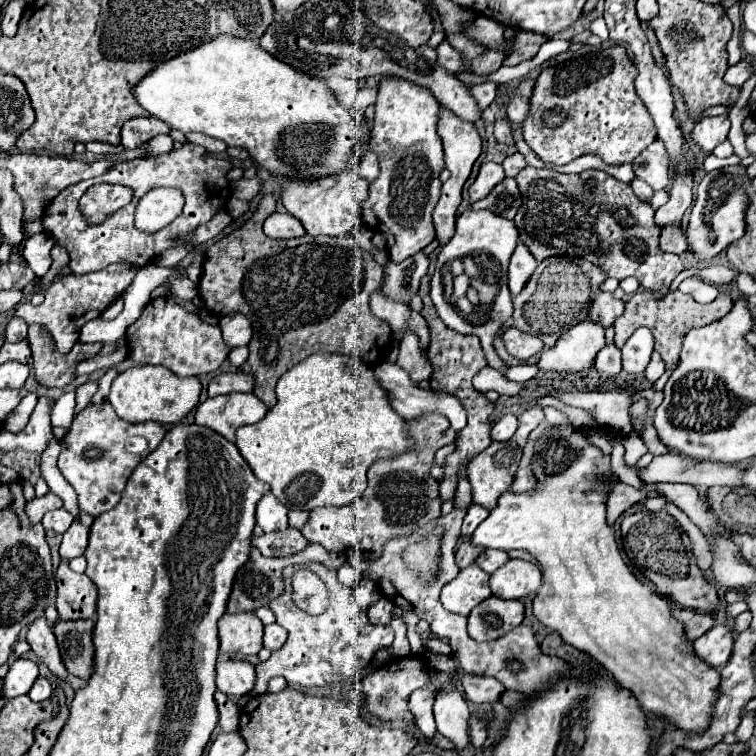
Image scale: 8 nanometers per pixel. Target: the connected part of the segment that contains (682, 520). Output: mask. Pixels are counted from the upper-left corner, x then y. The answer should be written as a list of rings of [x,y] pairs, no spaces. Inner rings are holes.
[[[668,500],[668,504],[666,504],[666,508],[668,508],[668,514],[674,516],[674,518],[678,520],[678,524],[684,528],[684,532],[690,536],[692,546],[694,546],[694,556],[696,556],[696,562],[698,562],[698,568],[700,568],[702,572],[706,572],[706,570],[710,568],[710,564],[712,564],[710,544],[708,544],[706,536],[704,536],[704,534],[690,522],[690,518],[688,518],[682,510],[678,510],[670,500]]]

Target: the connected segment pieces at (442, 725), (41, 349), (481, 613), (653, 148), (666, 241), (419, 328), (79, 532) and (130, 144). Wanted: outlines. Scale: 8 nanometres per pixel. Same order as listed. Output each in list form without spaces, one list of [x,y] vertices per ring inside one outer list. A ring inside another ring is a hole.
[[[460,690],[438,692],[434,702],[436,728],[442,736],[450,738],[456,744],[456,750],[464,750],[470,742],[468,738],[468,718],[470,710]]]
[[[32,324],[28,328],[28,344],[32,350],[34,360],[34,372],[40,384],[44,386],[58,386],[58,384],[70,384],[76,378],[76,366],[96,356],[102,350],[102,344],[76,344],[70,354],[60,354],[56,350],[56,344],[50,336],[50,332],[44,326]]]
[[[490,596],[480,602],[468,616],[468,634],[478,640],[496,640],[520,626],[524,620],[524,604],[520,600],[502,600]]]
[[[654,140],[646,150],[634,160],[636,178],[650,184],[654,190],[666,188],[670,184],[670,158],[662,140]]]
[[[666,226],[662,230],[662,236],[659,238],[659,248],[662,252],[674,252],[682,254],[686,250],[686,238],[684,230],[680,226]]]
[[[410,308],[410,330],[414,330],[414,332],[420,334],[422,352],[426,354],[428,352],[428,326],[426,326],[426,320],[418,312],[414,312],[412,308]]]
[[[72,522],[72,526],[64,532],[64,540],[60,544],[60,556],[66,560],[82,556],[88,546],[88,532],[90,530],[80,522]]]
[[[148,116],[148,118],[132,118],[122,126],[122,146],[124,148],[138,148],[150,138],[158,134],[168,134],[168,124],[162,120]]]

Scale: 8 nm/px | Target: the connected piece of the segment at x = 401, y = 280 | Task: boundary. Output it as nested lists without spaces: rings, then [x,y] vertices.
[[[422,252],[406,258],[400,264],[394,264],[392,260],[388,260],[384,266],[388,272],[388,278],[382,286],[384,294],[394,300],[410,302],[412,296],[418,292],[420,278],[428,272],[428,266],[430,266],[430,260]]]

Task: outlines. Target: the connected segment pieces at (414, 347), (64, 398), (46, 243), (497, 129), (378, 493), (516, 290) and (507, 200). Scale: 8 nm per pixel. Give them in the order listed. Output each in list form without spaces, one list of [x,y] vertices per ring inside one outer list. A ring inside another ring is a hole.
[[[406,332],[400,340],[400,346],[398,346],[398,360],[396,364],[402,366],[410,378],[414,382],[424,382],[432,376],[432,364],[430,360],[420,352],[420,346],[418,346],[418,336],[412,334],[412,332]]]
[[[71,391],[63,394],[54,404],[51,413],[52,427],[69,428],[74,417],[76,406],[76,393]]]
[[[38,234],[38,236],[32,236],[24,242],[24,258],[28,260],[30,268],[40,276],[40,274],[46,274],[50,270],[50,262],[52,262],[52,256],[50,256],[50,250],[52,250],[52,238],[50,236],[44,236],[44,234]]]
[[[496,118],[494,122],[494,136],[498,142],[506,142],[506,144],[512,144],[512,126],[510,126],[510,120],[508,118]]]
[[[428,414],[426,418],[408,420],[408,434],[414,446],[406,454],[374,462],[368,470],[368,486],[352,504],[340,508],[314,508],[306,526],[300,530],[308,542],[316,542],[330,552],[358,550],[368,558],[380,558],[384,544],[394,536],[406,536],[414,528],[436,520],[440,516],[438,480],[434,480],[428,470],[434,464],[434,454],[438,448],[452,444],[456,432],[442,414]]]
[[[518,244],[512,254],[510,268],[508,268],[508,286],[510,286],[512,296],[520,294],[520,290],[524,288],[524,284],[536,270],[536,266],[538,266],[538,260],[530,254],[530,250],[526,250],[524,244]]]
[[[504,178],[498,186],[492,188],[492,192],[486,198],[472,204],[474,210],[486,208],[508,220],[514,220],[518,206],[520,206],[520,192],[514,178]]]

